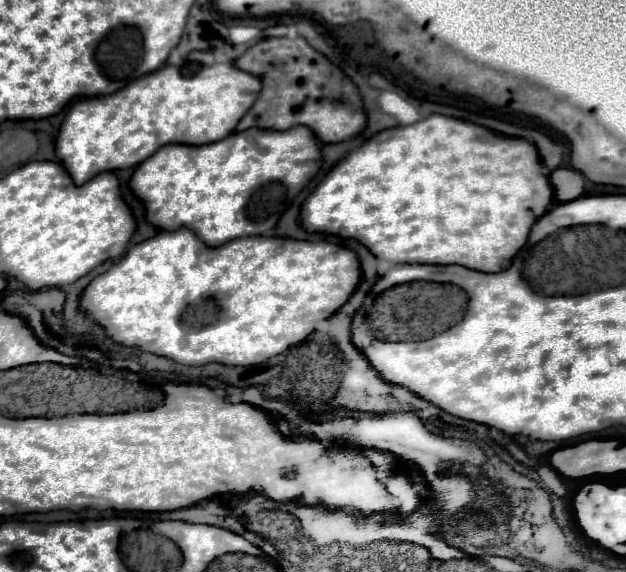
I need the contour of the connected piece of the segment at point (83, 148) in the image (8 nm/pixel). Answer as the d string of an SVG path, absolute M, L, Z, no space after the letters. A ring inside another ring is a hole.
M211 49L195 51L187 57L185 65L165 65L155 73L137 77L135 81L131 81L131 85L123 87L119 93L77 101L65 115L65 121L59 129L57 157L69 171L75 185L83 185L85 181L103 171L135 167L143 163L147 157L151 157L159 147L169 143L189 143L189 145L213 143L225 139L235 131L241 117L255 103L259 91L261 91L259 77L241 71L235 63L217 61Z

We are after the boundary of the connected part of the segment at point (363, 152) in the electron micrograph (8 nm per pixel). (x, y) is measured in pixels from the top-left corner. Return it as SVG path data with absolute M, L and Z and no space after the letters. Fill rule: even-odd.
M435 113L413 125L385 129L351 151L307 197L301 223L307 231L357 239L381 261L463 265L499 273L527 243L531 225L553 205L555 189L541 169L541 155L531 139L505 137L487 127Z

